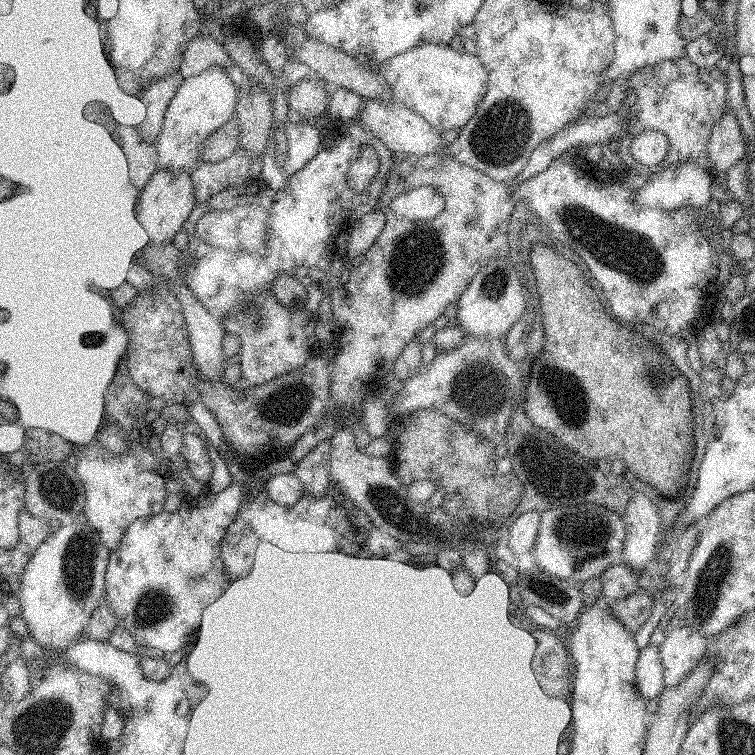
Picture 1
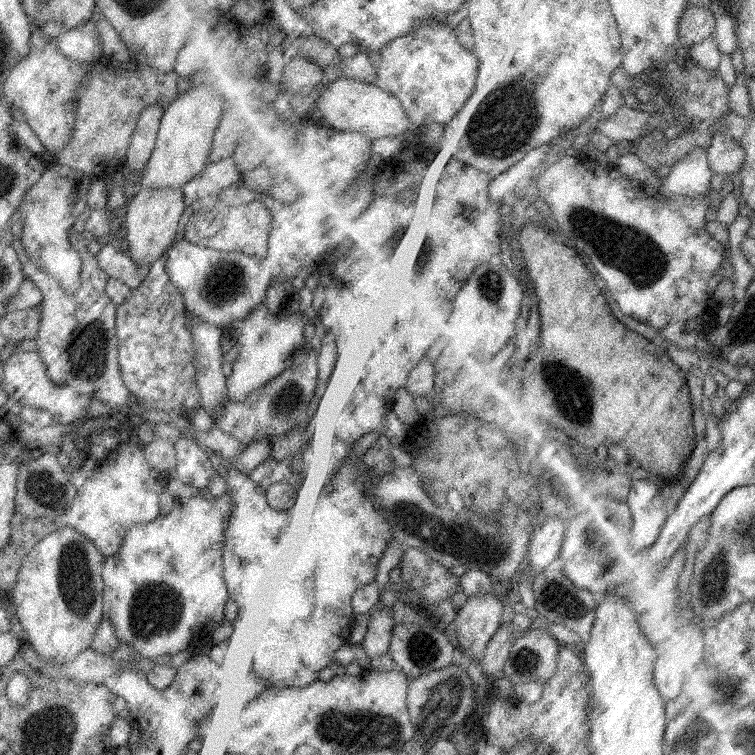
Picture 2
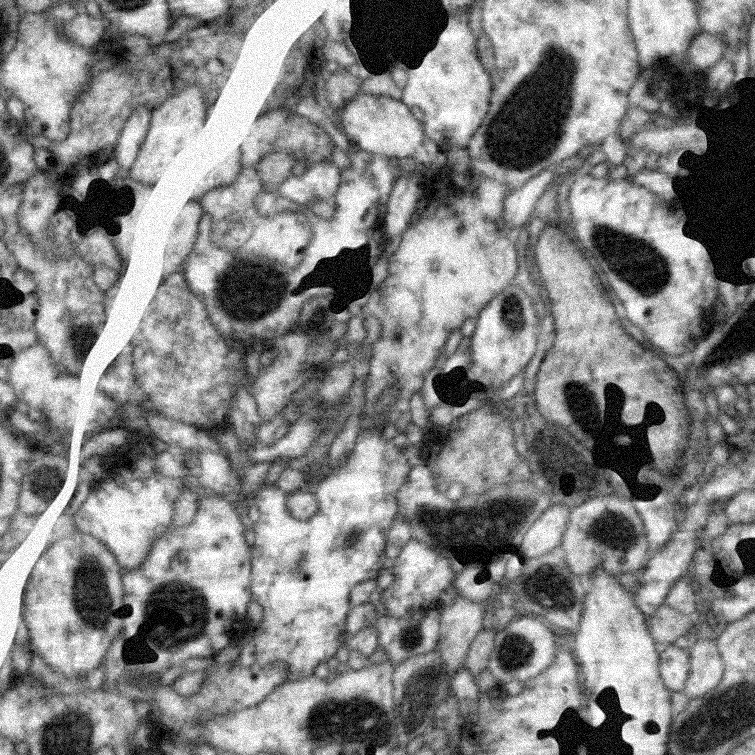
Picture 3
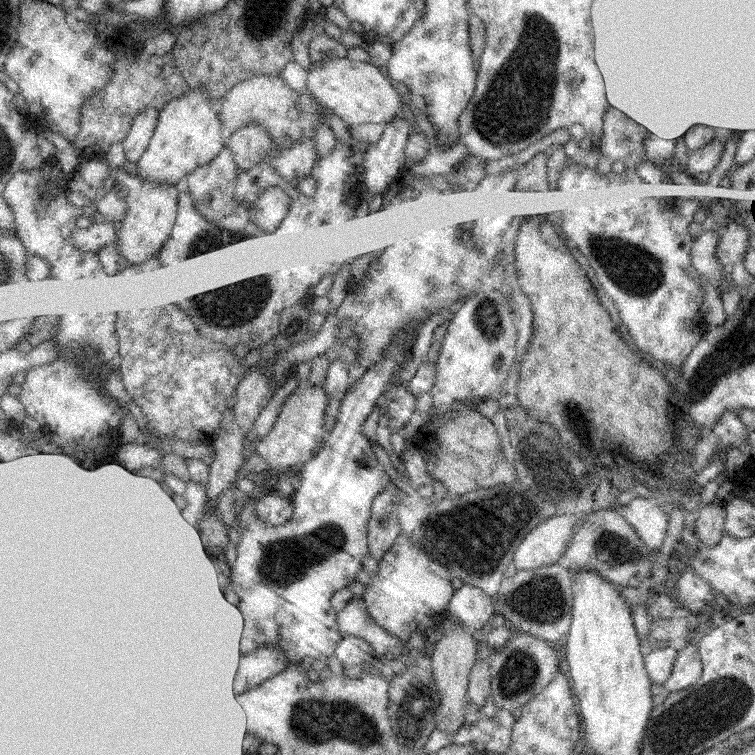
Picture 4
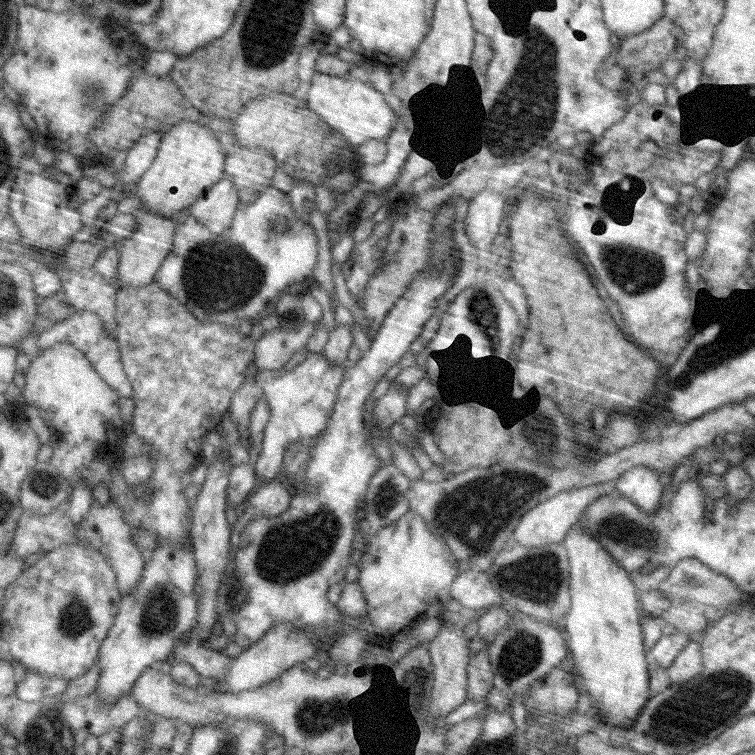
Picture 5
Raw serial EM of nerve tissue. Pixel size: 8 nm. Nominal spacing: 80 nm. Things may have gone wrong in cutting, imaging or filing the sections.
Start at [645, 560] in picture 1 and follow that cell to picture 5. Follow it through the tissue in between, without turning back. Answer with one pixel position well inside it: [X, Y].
[640, 485]

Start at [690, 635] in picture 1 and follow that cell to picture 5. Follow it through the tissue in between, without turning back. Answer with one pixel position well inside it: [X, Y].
[688, 664]

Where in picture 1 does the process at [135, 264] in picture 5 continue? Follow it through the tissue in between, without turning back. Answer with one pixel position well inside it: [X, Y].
[169, 198]

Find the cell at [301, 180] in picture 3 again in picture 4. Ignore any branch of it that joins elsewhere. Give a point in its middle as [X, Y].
[299, 160]

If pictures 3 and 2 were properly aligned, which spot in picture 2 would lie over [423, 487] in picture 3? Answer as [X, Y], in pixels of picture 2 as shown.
[418, 488]

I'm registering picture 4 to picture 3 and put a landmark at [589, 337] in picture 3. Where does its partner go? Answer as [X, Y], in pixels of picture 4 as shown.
[578, 340]

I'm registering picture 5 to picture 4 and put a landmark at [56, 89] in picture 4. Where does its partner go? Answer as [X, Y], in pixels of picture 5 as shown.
[57, 99]

